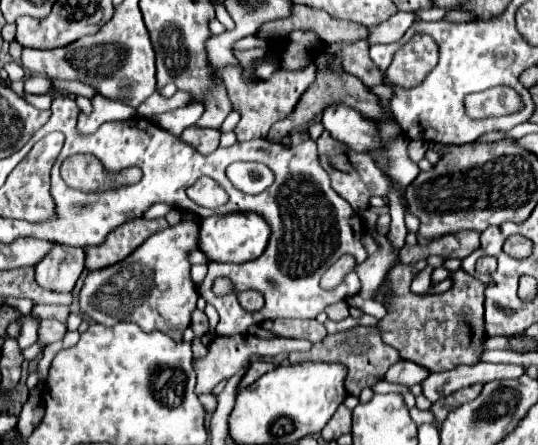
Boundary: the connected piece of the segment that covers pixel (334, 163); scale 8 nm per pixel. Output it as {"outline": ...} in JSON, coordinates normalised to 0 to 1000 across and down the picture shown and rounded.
{"outline":[[[606,292],[587,315],[591,319],[591,351],[599,378],[613,391],[617,422],[658,467],[658,476],[673,481],[684,467],[688,440],[717,440],[721,436],[721,404],[706,391],[706,382],[695,373],[695,364],[680,346],[658,346],[639,319],[621,315]]]}

